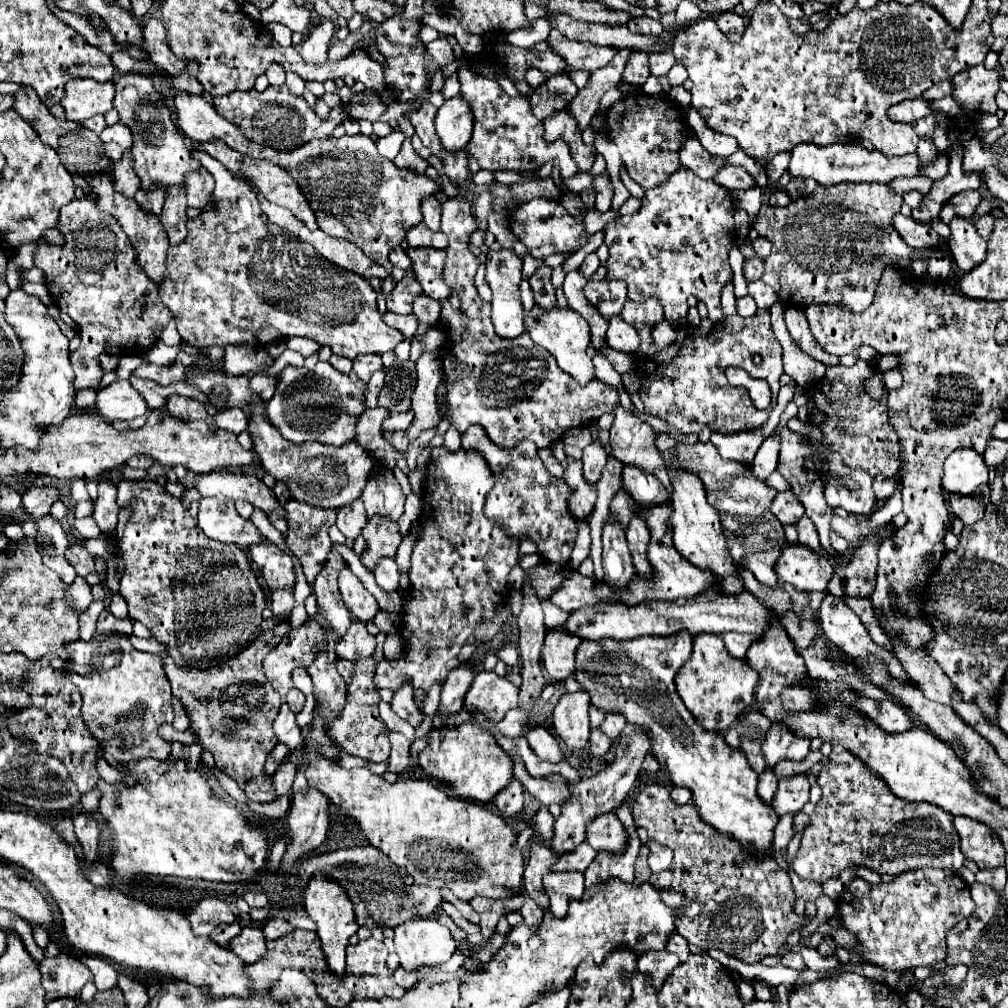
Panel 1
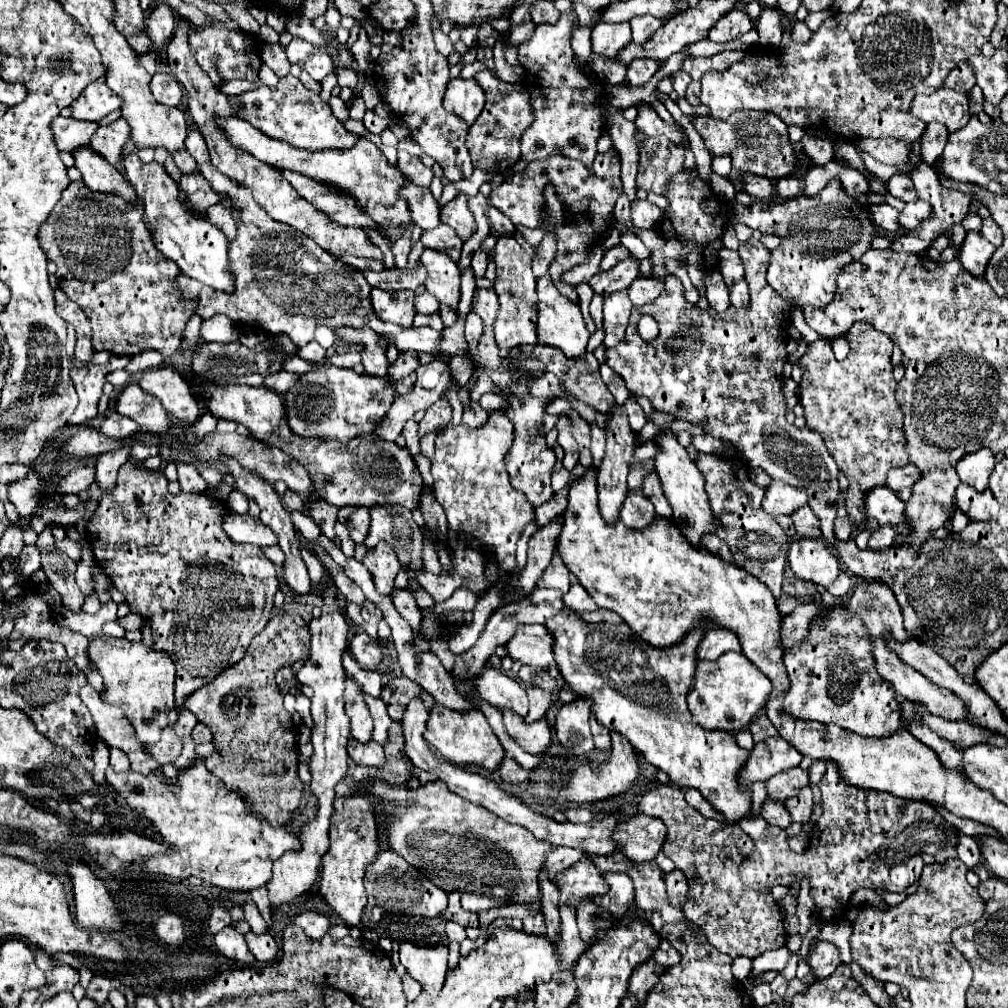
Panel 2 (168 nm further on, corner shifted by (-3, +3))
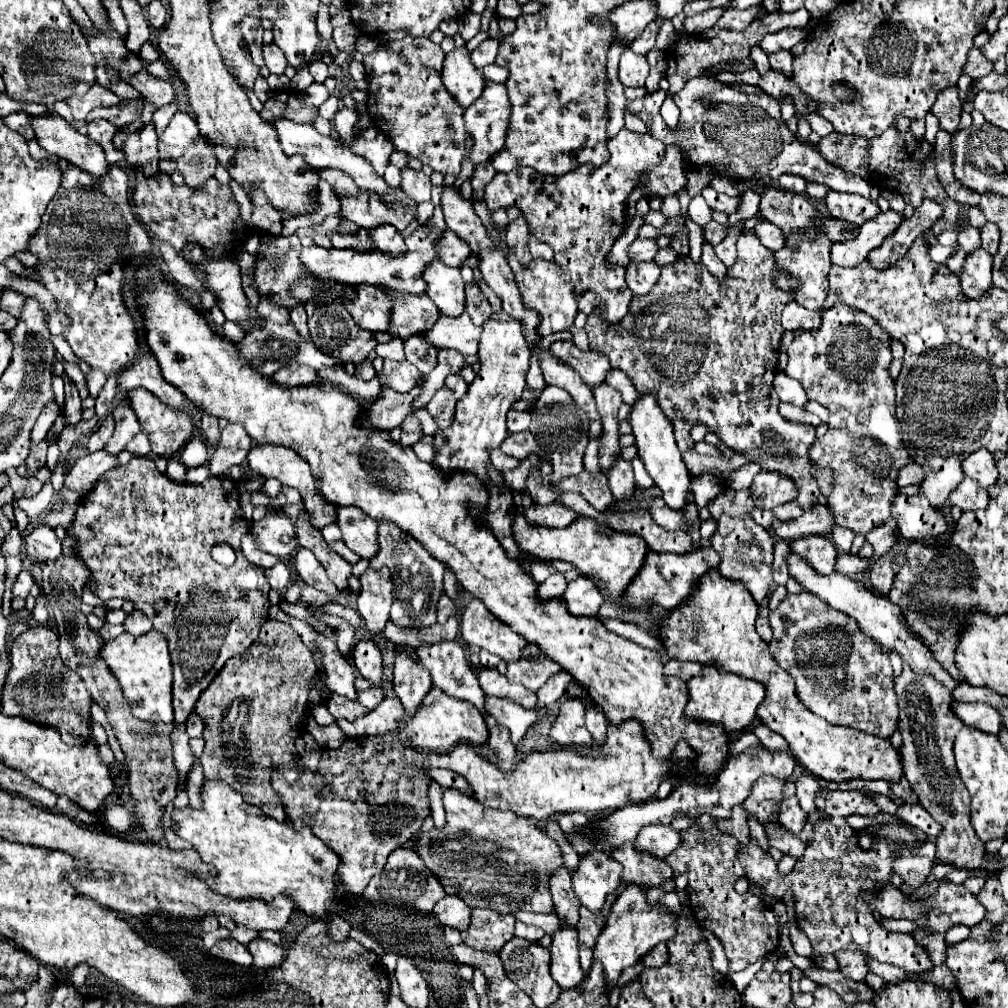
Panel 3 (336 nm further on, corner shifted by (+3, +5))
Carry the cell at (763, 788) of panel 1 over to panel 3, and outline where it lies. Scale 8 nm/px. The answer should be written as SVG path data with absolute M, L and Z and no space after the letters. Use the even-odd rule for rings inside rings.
M766 822L764 830L768 834L768 842L770 846L776 846L778 850L782 850L784 854L792 854L792 856L802 856L804 852L804 842L800 838L796 838L790 830L786 830L780 822Z

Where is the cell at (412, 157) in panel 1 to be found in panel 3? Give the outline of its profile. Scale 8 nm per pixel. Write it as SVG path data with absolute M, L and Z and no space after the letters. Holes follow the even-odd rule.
M410 166L400 170L402 176L402 188L404 192L408 192L408 196L412 196L412 200L420 202L430 202L430 176L426 176L422 170L414 170Z

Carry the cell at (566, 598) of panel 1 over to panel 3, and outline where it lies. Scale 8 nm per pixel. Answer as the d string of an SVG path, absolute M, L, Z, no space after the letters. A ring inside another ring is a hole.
M584 576L572 580L562 598L566 602L566 608L574 616L596 616L600 604L604 602L604 598L600 598L596 584L592 584L592 580Z

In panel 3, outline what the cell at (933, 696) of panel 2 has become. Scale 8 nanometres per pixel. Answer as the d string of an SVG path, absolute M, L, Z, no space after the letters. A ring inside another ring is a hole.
M952 700L950 706L958 720L962 720L966 726L980 728L980 732L998 734L998 730L1002 728L1000 714L988 704L964 704L964 702Z

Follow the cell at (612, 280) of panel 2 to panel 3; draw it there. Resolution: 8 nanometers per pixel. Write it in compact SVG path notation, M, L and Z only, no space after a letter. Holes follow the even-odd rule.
M634 240L628 248L628 256L632 262L648 262L654 258L654 254L658 252L658 246L656 246L656 240Z

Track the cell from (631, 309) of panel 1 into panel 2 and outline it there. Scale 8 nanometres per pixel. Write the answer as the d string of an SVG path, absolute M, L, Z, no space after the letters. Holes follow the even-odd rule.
M638 276L630 288L628 288L628 294L630 294L630 300L634 306L644 306L644 304L650 304L654 302L654 298L658 298L664 290L664 282L658 282L658 278L644 278L644 276Z

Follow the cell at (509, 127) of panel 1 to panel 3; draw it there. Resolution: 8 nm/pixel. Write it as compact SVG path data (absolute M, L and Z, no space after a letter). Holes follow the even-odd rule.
M486 80L486 88L482 92L482 96L464 112L464 122L466 122L466 130L472 136L472 148L466 150L466 158L472 160L472 164L486 164L492 162L492 158L496 156L496 152L500 152L500 148L504 146L506 140L506 132L508 132L508 124L510 124L510 100L508 100L508 92L504 88L504 84L496 84Z

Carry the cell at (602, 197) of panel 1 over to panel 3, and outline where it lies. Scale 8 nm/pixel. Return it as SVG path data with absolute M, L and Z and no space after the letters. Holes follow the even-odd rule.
M622 128L608 140L610 160L602 166L578 166L562 176L542 174L520 166L512 172L498 172L486 186L484 200L490 210L516 206L528 222L530 234L554 248L554 262L572 280L578 310L602 312L608 326L616 326L628 314L632 292L624 282L624 268L606 266L606 254L624 232L626 198L636 188L636 176L660 162L664 144L650 134L634 134Z

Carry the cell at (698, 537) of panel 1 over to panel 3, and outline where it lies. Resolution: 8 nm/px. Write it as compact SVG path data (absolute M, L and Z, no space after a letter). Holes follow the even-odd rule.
M652 394L636 400L634 410L630 414L630 424L632 424L632 432L636 436L636 446L638 446L638 456L642 458L648 474L652 476L654 484L662 490L662 498L664 502L672 508L672 510L684 510L688 504L688 494L690 494L690 480L692 476L688 474L682 458L680 458L680 450L676 446L674 440L674 430L672 430L672 422L664 418L664 414L658 410L656 398Z

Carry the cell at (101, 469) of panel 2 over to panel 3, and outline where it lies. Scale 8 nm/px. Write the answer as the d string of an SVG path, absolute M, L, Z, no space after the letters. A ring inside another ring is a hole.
M122 402L114 412L112 412L114 420L116 420L116 430L112 434L112 438L108 440L108 444L104 446L104 452L118 456L126 444L140 432L140 424L134 416L134 412L126 406L126 402Z

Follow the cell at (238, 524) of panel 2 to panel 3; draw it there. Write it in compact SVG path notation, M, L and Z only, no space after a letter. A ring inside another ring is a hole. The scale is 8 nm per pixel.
M280 514L280 516L266 516L260 522L252 522L250 534L254 536L254 542L278 558L288 558L296 554L296 532L294 522Z

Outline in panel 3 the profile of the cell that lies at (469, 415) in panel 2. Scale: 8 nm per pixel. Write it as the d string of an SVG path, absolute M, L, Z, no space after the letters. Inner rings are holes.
M448 376L446 378L446 386L452 390L452 394L454 394L456 400L460 400L468 392L468 384L460 376Z

